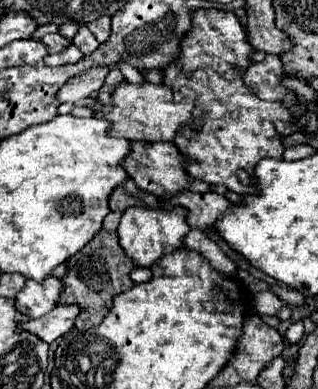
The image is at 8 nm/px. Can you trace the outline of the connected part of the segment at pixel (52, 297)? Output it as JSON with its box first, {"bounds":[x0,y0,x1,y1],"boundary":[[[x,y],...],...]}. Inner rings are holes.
{"bounds":[16,277,62,319],"boundary":[[[46,277],[42,283],[26,279],[26,285],[16,295],[16,311],[38,319],[58,305],[58,295],[62,293],[62,281],[56,277]]]}

